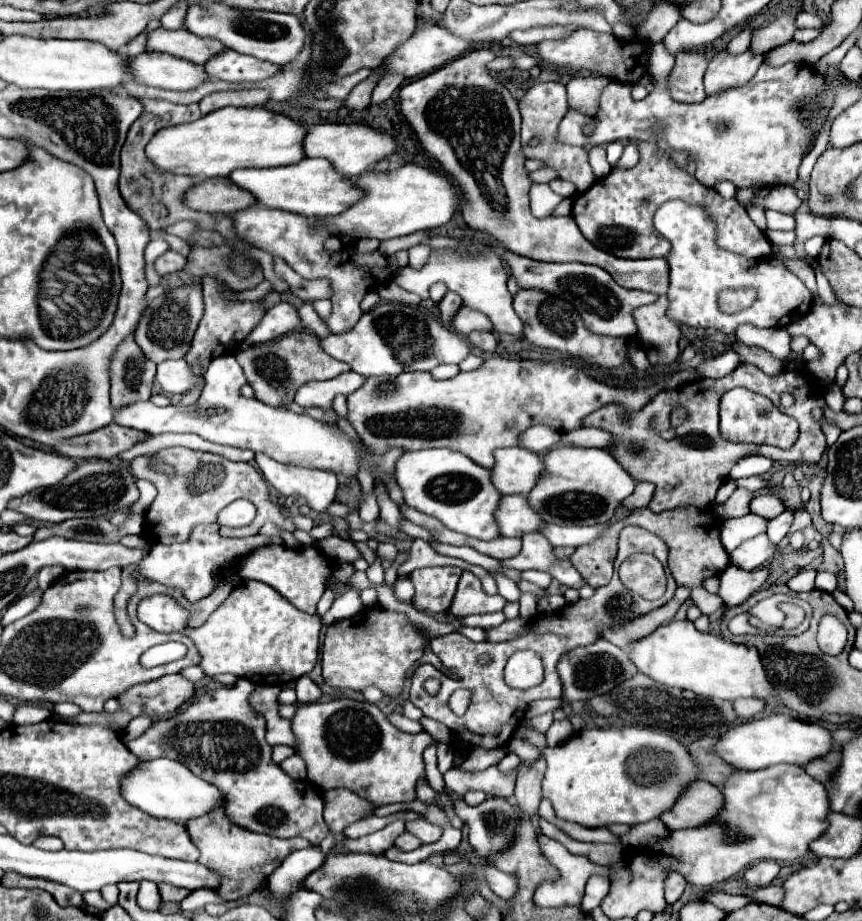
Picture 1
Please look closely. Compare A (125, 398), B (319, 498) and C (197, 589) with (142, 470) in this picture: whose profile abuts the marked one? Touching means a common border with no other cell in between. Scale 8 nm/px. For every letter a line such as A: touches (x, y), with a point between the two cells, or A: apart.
A: apart
B: touches (264, 478)
C: touches (188, 535)

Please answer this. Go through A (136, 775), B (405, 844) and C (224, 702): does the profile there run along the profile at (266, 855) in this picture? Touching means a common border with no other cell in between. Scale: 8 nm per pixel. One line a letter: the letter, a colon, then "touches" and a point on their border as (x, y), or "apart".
A: touches (203, 814)
B: apart
C: touches (264, 833)

